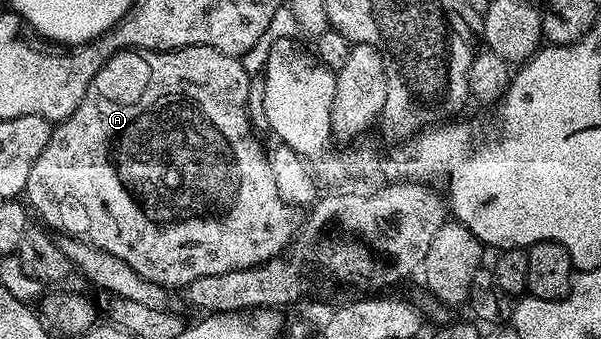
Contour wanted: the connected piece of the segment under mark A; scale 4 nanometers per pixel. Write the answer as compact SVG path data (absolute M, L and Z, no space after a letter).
M194 45L193 47L185 47L184 49L168 49L166 51L157 49L119 50L118 53L113 54L112 57L105 62L101 67L101 71L97 71L93 83L89 83L89 91L85 91L85 99L81 99L77 111L73 111L73 115L69 115L64 121L58 122L58 124L52 128L51 138L45 147L45 151L41 151L41 155L37 155L37 163L33 163L33 171L29 171L29 183L25 190L25 197L29 202L30 208L34 210L36 214L39 212L45 221L43 223L52 230L54 230L53 228L60 229L60 234L66 235L68 238L78 238L80 241L87 241L103 252L112 253L118 257L118 259L121 259L122 262L127 263L137 275L143 276L146 280L151 280L153 283L165 285L171 291L178 290L185 285L192 285L193 282L197 279L201 279L205 275L225 275L225 271L253 268L255 265L261 265L269 259L280 256L280 254L290 246L291 242L295 240L301 228L301 217L295 214L298 213L296 206L290 205L277 191L277 182L273 180L273 171L269 167L268 150L266 148L263 150L262 143L258 141L260 138L251 127L250 117L246 109L246 100L249 99L249 83L252 80L252 74L247 73L240 58L225 55L213 47Z

